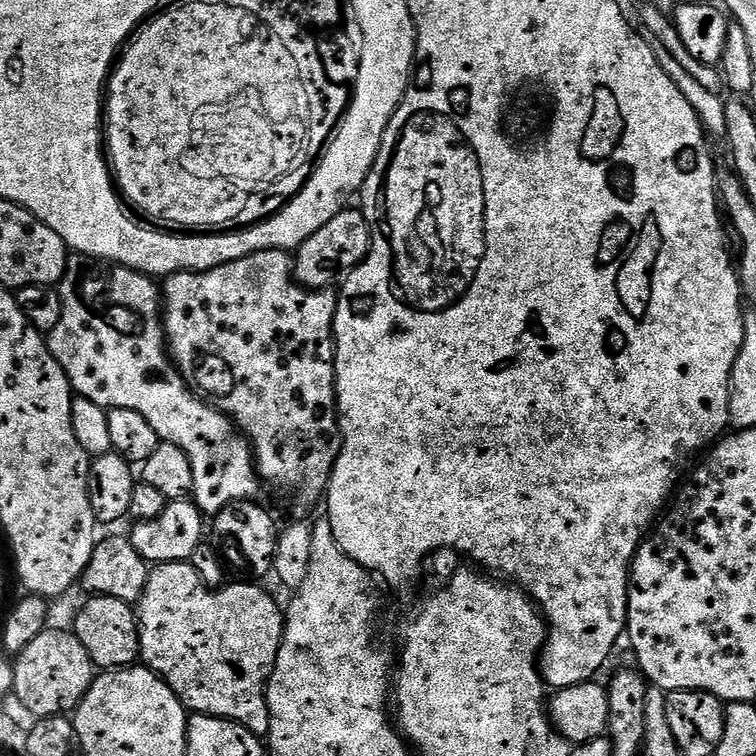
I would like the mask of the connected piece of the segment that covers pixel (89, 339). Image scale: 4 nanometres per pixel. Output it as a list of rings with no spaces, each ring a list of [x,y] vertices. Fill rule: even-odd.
[[[72,254],[69,255],[68,265],[64,271],[64,278],[58,285],[58,291],[62,298],[62,318],[58,318],[58,326],[54,326],[54,330],[47,337],[48,348],[52,351],[52,357],[56,359],[58,366],[62,366],[66,378],[72,384],[73,393],[76,396],[81,396],[90,402],[94,402],[98,406],[102,406],[106,410],[109,408],[135,410],[137,414],[142,414],[142,418],[146,418],[146,422],[150,422],[154,434],[158,434],[161,442],[178,446],[178,450],[182,450],[186,454],[186,458],[190,458],[190,466],[194,470],[192,496],[194,497],[195,504],[199,506],[205,517],[215,517],[216,513],[221,512],[223,508],[239,500],[259,497],[256,495],[259,494],[260,488],[262,489],[262,481],[256,470],[256,462],[252,455],[252,446],[245,440],[244,433],[237,429],[231,416],[224,416],[216,411],[215,408],[211,408],[209,404],[205,404],[188,387],[187,382],[185,382],[183,376],[181,376],[172,362],[171,355],[166,347],[166,337],[164,334],[161,285],[146,272],[135,272],[132,268],[124,268],[120,264],[110,264],[107,260],[96,260],[93,256]]]

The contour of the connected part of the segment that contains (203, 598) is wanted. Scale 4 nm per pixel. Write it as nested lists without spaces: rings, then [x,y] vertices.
[[[191,563],[155,565],[148,573],[146,590],[138,601],[140,660],[168,683],[189,713],[233,720],[264,738],[270,726],[268,679],[284,637],[285,613],[270,593],[256,585],[259,583],[244,583],[248,584],[228,582],[213,590],[205,586]]]

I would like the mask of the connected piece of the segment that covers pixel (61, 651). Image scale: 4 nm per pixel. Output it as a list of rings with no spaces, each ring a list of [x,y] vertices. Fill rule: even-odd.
[[[46,630],[23,648],[15,657],[14,695],[38,718],[60,718],[75,713],[81,698],[90,690],[94,679],[94,665],[86,646],[78,642],[75,631]]]

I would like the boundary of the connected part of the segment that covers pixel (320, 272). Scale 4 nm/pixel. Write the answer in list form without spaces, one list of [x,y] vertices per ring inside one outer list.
[[[345,206],[340,209],[322,230],[310,234],[306,242],[294,252],[294,275],[306,288],[326,288],[335,285],[336,275],[347,274],[358,267],[368,255],[368,248],[372,245],[370,226],[366,222],[363,211],[359,207]]]

